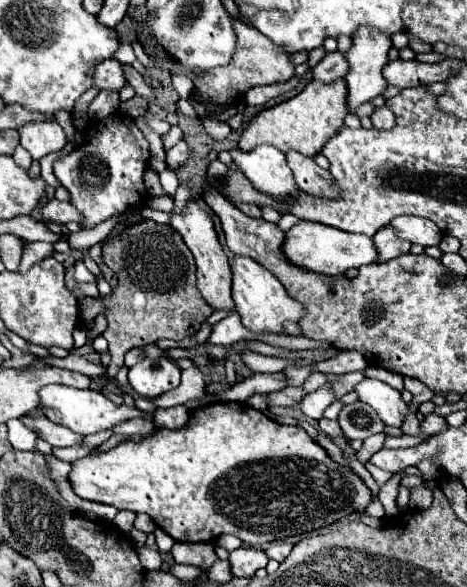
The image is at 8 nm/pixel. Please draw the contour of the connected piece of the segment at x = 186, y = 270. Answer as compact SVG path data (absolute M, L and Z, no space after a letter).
M141 221L125 229L119 237L103 243L103 263L119 277L117 289L107 299L85 299L79 307L81 319L95 319L99 313L107 315L109 327L103 331L103 337L109 341L111 353L107 367L109 381L113 381L115 373L123 367L123 355L129 349L159 339L181 341L185 335L197 333L199 325L215 311L197 289L193 253L171 225Z

